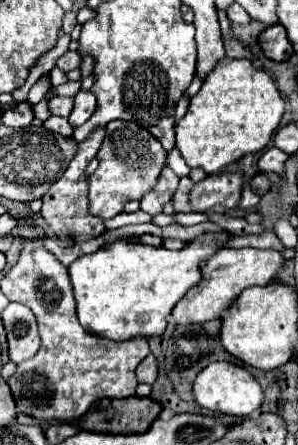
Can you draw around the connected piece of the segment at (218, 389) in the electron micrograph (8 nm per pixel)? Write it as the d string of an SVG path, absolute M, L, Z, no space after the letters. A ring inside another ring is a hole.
M216 361L204 367L194 379L192 393L200 407L210 409L210 411L228 413L228 415L238 415L238 417L248 417L248 415L258 413L258 407L262 403L262 389L258 387L258 381L250 375L250 371L246 367L226 363L226 361Z

